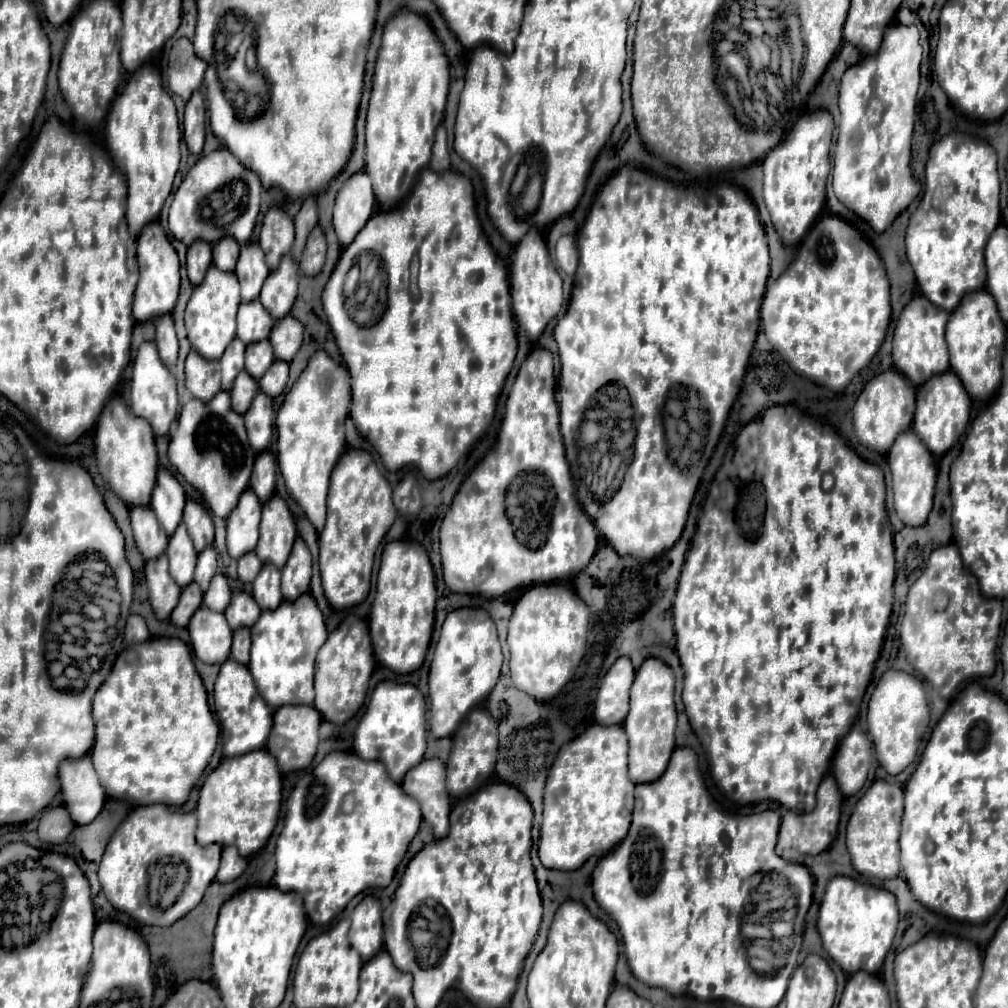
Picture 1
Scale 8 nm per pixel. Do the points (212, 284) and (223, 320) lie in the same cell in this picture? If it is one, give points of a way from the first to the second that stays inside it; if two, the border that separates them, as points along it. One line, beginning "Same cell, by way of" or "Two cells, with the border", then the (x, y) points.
Same cell, by way of (223, 285), (231, 297), (228, 307)

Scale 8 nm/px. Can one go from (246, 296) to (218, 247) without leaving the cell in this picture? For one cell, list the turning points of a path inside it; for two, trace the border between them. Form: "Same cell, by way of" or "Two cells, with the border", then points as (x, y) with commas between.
Two cells, with the border (235, 271), (236, 261), (239, 259), (240, 254), (240, 243)

